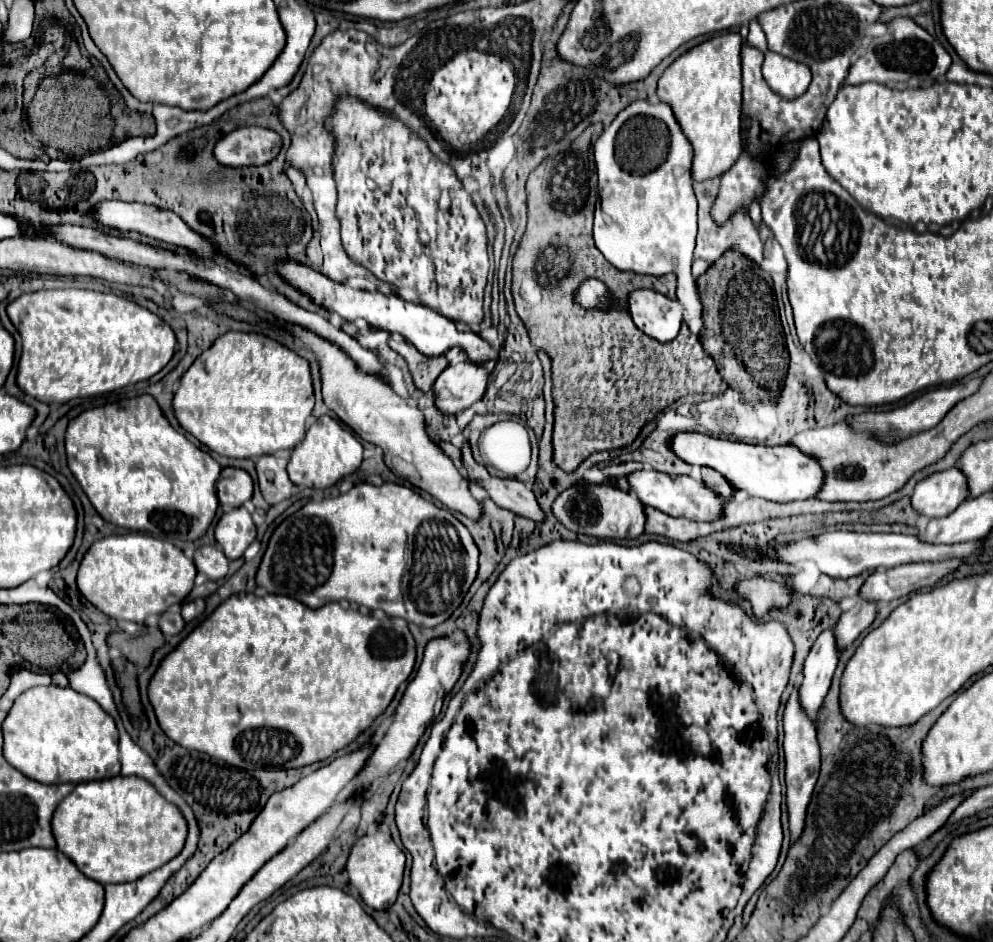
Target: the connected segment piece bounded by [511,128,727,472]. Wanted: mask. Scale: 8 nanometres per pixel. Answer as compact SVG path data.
M589 128L585 134L581 134L567 152L559 154L559 156L551 156L551 158L545 158L541 162L541 166L537 166L531 174L529 174L529 180L527 180L527 230L519 242L519 248L513 256L513 284L511 284L511 294L513 294L513 300L515 300L515 310L519 314L519 318L523 320L529 336L531 336L531 344L535 344L537 350L543 350L549 358L551 358L551 372L553 372L553 400L555 400L555 430L553 430L553 460L555 464L559 464L561 470L565 472L573 472L589 454L593 452L599 452L599 450L615 450L615 448L623 448L623 446L629 446L631 442L635 442L635 438L639 436L639 432L643 430L643 426L647 422L651 422L659 412L663 412L667 406L671 406L675 400L683 398L683 396L689 396L689 394L723 394L727 390L727 384L721 380L717 368L715 368L715 362L705 354L705 350L701 348L701 342L697 336L693 336L685 326L681 328L679 336L671 342L671 344L659 344L655 340L649 340L647 336L643 336L643 332L639 332L635 328L635 324L631 324L629 320L629 314L625 312L613 312L613 314L593 314L593 312L587 312L587 310L581 310L577 304L573 304L573 292L575 292L575 286L579 280L583 278L599 278L603 280L609 290L613 292L613 296L623 302L627 298L627 294L631 290L637 290L637 288L651 288L655 292L661 292L665 294L665 290L673 296L675 294L675 274L667 274L667 276L641 276L641 274L635 274L635 272L621 272L617 268L613 268L595 248L595 242L593 242L593 210L595 210L595 202L597 202L597 172L595 172L595 160L593 160L593 152L591 152L591 142L595 140L597 136L597 130Z

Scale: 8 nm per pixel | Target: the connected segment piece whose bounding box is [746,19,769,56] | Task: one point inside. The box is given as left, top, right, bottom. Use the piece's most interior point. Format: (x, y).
(756, 37)

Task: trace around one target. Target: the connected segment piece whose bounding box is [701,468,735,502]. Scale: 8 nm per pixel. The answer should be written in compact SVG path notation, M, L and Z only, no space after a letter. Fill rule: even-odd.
M701 468L701 480L719 496L723 496L723 500L733 500L735 490L731 488L731 484L727 484L727 480L723 480L723 476L719 476L719 472L715 472L713 468Z

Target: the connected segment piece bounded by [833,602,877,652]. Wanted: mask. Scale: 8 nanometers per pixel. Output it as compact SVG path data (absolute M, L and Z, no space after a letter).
M859 602L851 610L841 614L837 626L833 628L835 644L839 644L839 652L843 652L847 646L853 644L853 640L873 622L875 614L877 614L875 602Z

